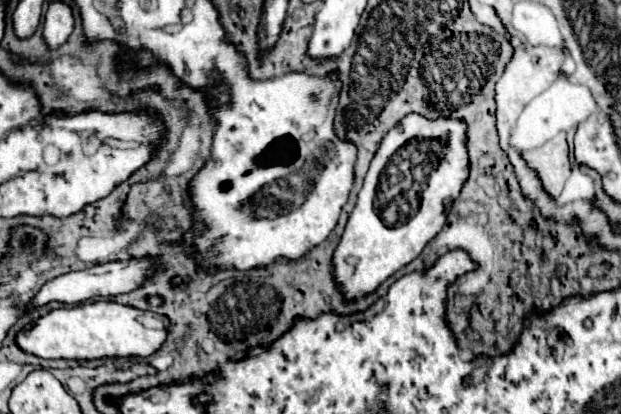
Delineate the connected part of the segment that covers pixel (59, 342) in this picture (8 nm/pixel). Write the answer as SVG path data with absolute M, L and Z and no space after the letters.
M92 302L74 308L50 310L32 326L16 336L18 346L38 358L66 358L66 360L98 360L98 358L148 358L166 342L170 328L168 316L122 306L116 302Z

